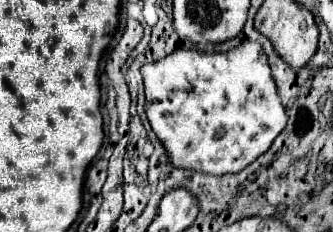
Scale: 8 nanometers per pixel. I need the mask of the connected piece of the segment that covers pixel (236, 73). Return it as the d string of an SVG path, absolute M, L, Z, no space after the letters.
M244 43L244 47L230 53L212 55L178 49L156 63L146 63L140 73L146 87L146 117L166 149L168 165L176 169L200 171L212 177L238 175L270 149L272 141L286 125L286 113L276 93L266 55L256 43Z

